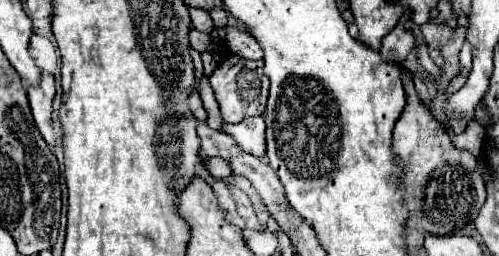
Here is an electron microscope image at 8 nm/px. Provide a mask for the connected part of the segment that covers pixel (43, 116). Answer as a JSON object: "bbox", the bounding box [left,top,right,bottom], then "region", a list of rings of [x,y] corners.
{"bbox":[27,73,57,147],"region":[[[41,73],[41,85],[37,89],[27,89],[27,97],[29,97],[31,111],[33,111],[33,119],[41,131],[43,139],[47,141],[49,147],[55,147],[57,137],[53,131],[53,119],[51,119],[51,103],[55,97],[53,75]]]}

